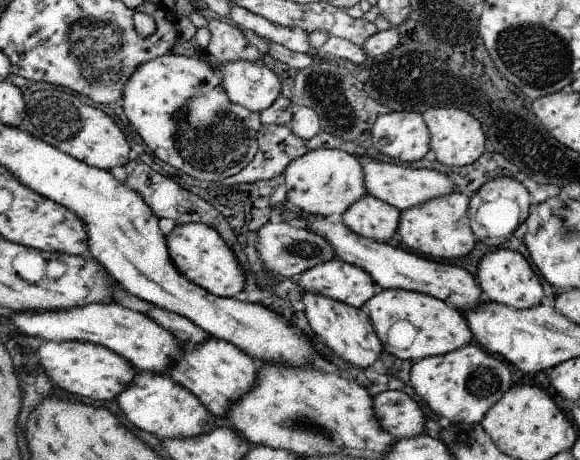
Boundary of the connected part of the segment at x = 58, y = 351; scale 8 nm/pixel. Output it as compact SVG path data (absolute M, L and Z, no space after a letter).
M48 341L40 346L40 360L42 366L50 370L52 378L58 382L62 390L80 398L92 400L114 400L120 397L135 380L137 370L128 359L112 349L91 342L78 341Z

